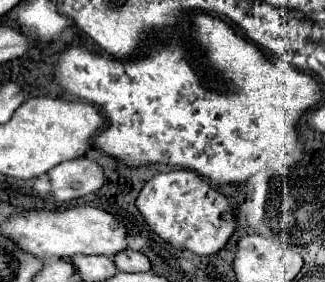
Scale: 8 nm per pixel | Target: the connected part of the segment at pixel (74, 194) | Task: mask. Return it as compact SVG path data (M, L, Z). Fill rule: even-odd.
M90 158L62 162L54 166L48 176L52 182L52 194L62 202L84 198L86 194L100 190L108 182L104 168Z

